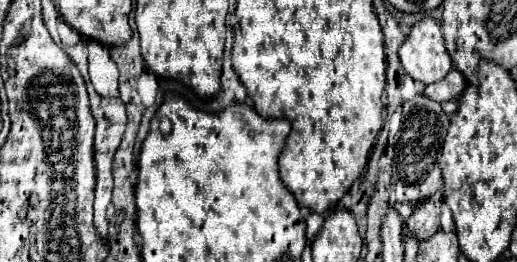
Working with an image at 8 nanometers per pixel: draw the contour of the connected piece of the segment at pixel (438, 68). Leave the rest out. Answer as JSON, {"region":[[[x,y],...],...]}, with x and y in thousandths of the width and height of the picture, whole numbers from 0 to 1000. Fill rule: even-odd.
{"region":[[[832,65],[797,95],[797,118],[770,202],[785,279],[820,324],[859,302],[874,263],[851,95]]]}

